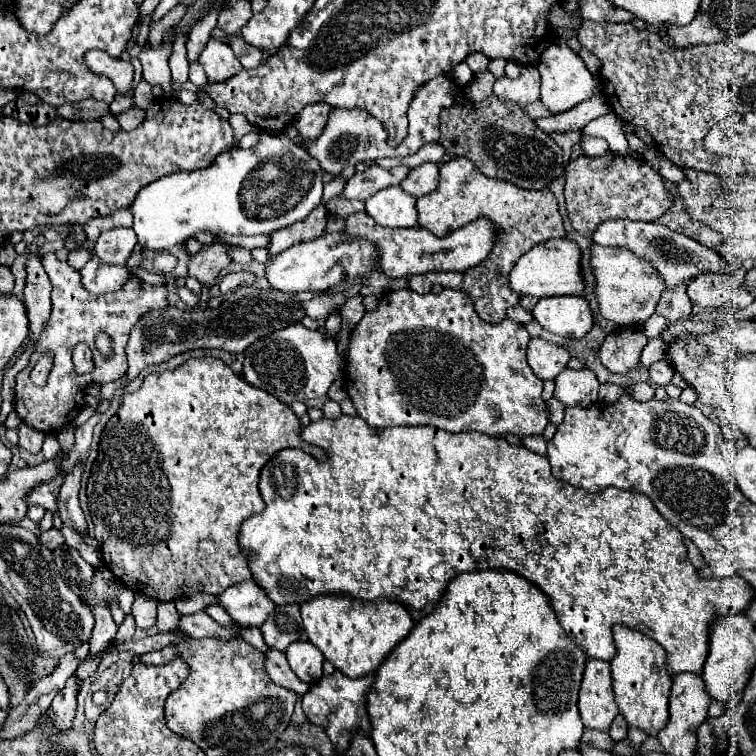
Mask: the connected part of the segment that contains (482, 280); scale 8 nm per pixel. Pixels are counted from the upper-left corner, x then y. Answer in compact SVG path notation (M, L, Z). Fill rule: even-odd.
M454 158L440 164L440 184L434 192L420 196L416 202L418 224L430 230L434 236L442 238L478 218L488 218L498 228L496 242L490 250L490 256L478 268L470 268L464 272L428 272L414 274L408 282L410 288L418 294L430 292L432 284L442 284L444 288L466 290L474 300L476 312L486 322L500 322L506 318L506 310L520 302L520 294L516 294L508 286L508 274L516 260L528 252L532 246L550 240L552 236L566 236L562 216L556 208L554 194L544 190L524 190L504 180L494 180L484 176L468 158Z

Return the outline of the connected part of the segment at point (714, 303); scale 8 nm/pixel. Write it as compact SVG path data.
M700 274L686 284L686 292L694 304L718 308L730 302L734 294L732 278L728 274Z

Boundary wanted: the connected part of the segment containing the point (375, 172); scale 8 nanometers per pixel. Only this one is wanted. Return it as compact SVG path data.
M372 164L366 172L356 172L348 180L342 196L348 198L348 200L352 200L352 198L368 200L372 194L376 194L382 188L398 186L408 172L410 172L408 166L396 166L396 168L386 170L386 168L380 168L380 166Z

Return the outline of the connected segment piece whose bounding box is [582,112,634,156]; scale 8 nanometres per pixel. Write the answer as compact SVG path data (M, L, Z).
M612 112L606 114L606 116L600 116L596 120L592 120L590 124L586 124L582 132L588 134L588 136L600 136L600 138L604 138L610 144L610 150L616 152L616 154L624 156L628 152L634 152L634 150L630 150L628 140L626 140L626 136L622 132L622 120L616 114L612 114Z

